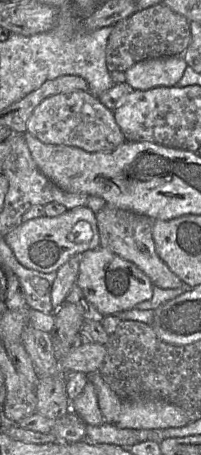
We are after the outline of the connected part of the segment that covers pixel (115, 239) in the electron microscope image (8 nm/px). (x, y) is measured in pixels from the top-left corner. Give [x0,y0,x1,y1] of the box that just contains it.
[95,204,184,289]

